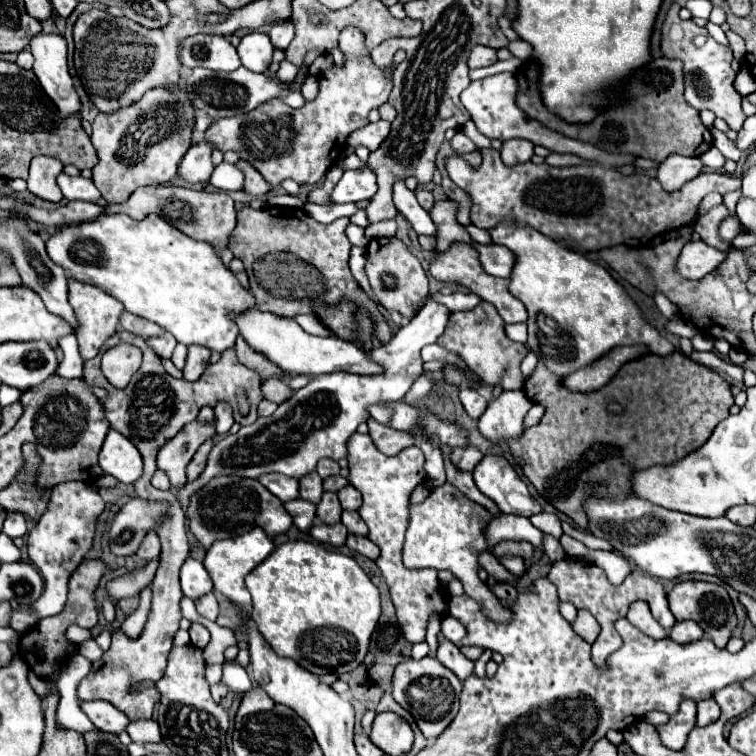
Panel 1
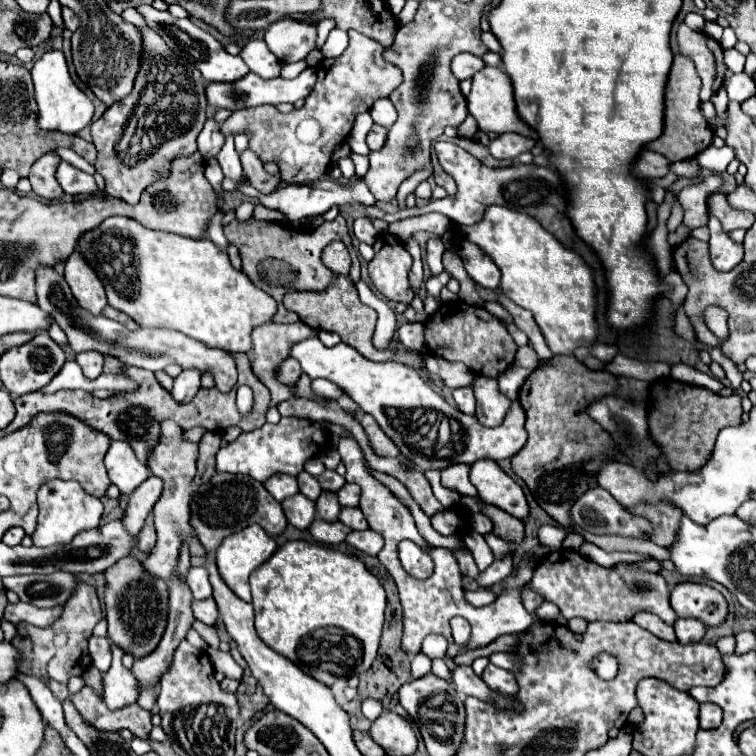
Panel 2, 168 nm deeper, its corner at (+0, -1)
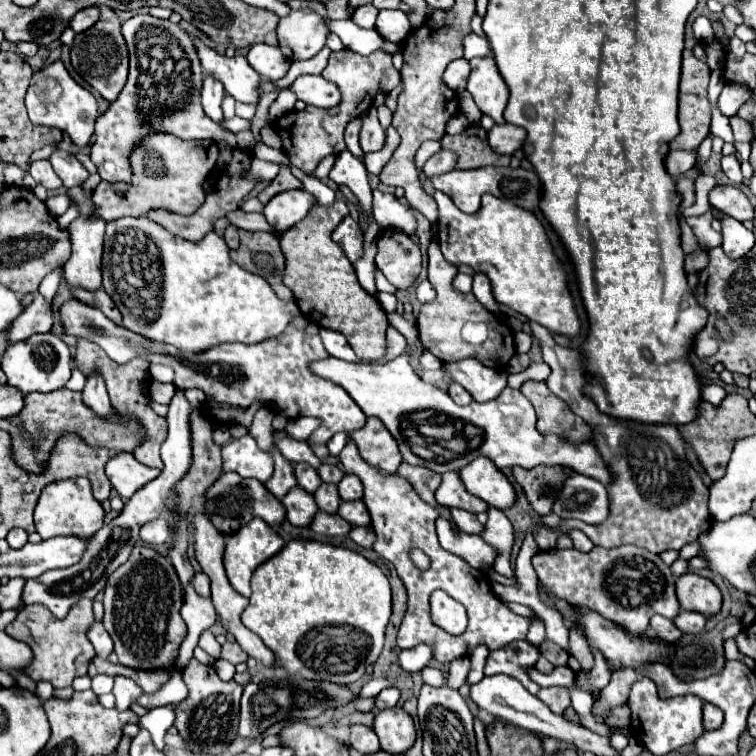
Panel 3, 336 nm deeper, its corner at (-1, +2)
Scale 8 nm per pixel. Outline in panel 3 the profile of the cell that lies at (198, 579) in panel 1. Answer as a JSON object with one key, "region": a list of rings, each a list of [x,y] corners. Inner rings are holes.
{"region":[[[202,571],[196,573],[194,579],[192,579],[192,585],[194,585],[194,589],[196,589],[198,595],[202,595],[202,597],[210,597],[210,579],[208,579],[206,573],[202,573]]]}

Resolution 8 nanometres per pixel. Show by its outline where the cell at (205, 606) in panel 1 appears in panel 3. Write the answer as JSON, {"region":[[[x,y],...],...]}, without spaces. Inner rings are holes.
{"region":[[[188,585],[184,589],[184,605],[180,609],[182,619],[188,625],[188,635],[184,637],[178,657],[176,657],[176,667],[180,669],[182,665],[188,663],[188,659],[192,657],[192,651],[198,643],[198,637],[204,629],[210,629],[216,621],[216,609],[212,605],[212,599],[204,599],[200,597],[192,585]]]}

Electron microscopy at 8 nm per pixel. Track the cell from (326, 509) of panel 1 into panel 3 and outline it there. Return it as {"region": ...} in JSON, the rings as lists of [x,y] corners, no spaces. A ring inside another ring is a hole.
{"region":[[[328,483],[320,485],[320,489],[314,493],[314,499],[316,499],[316,505],[320,507],[320,511],[324,511],[324,513],[336,513],[342,503],[336,485],[328,485]]]}

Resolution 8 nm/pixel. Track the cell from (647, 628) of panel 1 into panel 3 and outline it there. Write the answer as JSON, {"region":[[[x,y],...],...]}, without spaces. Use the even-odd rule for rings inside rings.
{"region":[[[654,615],[650,619],[650,631],[656,633],[660,639],[664,639],[668,643],[674,643],[674,641],[678,641],[682,637],[682,631],[676,629],[674,621],[670,621],[670,619],[662,617],[662,615]]]}

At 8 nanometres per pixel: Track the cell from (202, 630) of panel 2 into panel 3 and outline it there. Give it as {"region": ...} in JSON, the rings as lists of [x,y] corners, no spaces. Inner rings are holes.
{"region":[[[224,643],[222,645],[222,651],[220,651],[220,659],[226,659],[226,661],[230,661],[230,663],[240,663],[240,661],[246,661],[248,659],[248,655],[240,649],[240,645],[236,645],[236,643]]]}

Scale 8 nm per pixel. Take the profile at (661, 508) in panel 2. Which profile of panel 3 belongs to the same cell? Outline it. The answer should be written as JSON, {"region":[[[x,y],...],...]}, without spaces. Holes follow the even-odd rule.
{"region":[[[528,321],[528,325],[532,329],[532,337],[536,337],[540,341],[544,361],[552,367],[552,375],[546,379],[548,387],[560,399],[564,399],[576,415],[580,415],[584,421],[588,421],[588,425],[592,425],[594,443],[600,449],[604,461],[608,461],[608,467],[612,469],[612,473],[616,477],[616,481],[608,487],[608,495],[610,495],[610,517],[608,517],[608,521],[604,521],[600,525],[586,525],[582,521],[568,521],[566,519],[560,525],[560,529],[562,531],[580,529],[590,537],[590,541],[594,545],[600,545],[600,547],[606,547],[606,549],[620,547],[620,545],[636,545],[636,547],[644,547],[652,553],[662,553],[666,549],[676,549],[678,551],[686,543],[696,541],[700,529],[704,529],[704,525],[708,525],[708,521],[712,521],[710,513],[708,513],[708,487],[702,483],[702,479],[696,471],[688,469],[686,453],[684,453],[684,441],[682,441],[678,429],[674,425],[648,425],[648,423],[640,423],[640,421],[614,419],[614,417],[602,413],[596,407],[596,403],[584,393],[584,387],[586,387],[584,381],[588,381],[588,375],[586,375],[584,359],[582,359],[580,351],[560,347],[552,339],[552,333],[548,329],[540,327],[536,321]]]}

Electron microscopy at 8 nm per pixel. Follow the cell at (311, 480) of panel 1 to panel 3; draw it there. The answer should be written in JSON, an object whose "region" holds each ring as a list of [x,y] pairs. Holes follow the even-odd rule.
{"region":[[[296,463],[294,465],[294,473],[296,473],[296,479],[298,479],[298,485],[302,489],[306,489],[308,493],[314,493],[320,487],[320,483],[322,483],[322,479],[316,473],[316,469],[312,469],[306,463]]]}

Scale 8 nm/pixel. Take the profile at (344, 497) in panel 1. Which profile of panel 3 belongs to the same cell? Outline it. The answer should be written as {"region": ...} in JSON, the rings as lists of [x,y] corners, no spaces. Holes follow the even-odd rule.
{"region":[[[346,475],[340,483],[338,483],[338,491],[342,501],[356,501],[362,499],[362,481],[356,475]]]}

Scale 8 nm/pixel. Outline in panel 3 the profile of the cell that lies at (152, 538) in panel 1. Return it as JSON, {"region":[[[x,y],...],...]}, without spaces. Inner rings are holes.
{"region":[[[158,517],[150,523],[146,523],[140,529],[140,539],[148,545],[160,545],[168,541],[168,521],[164,517]]]}

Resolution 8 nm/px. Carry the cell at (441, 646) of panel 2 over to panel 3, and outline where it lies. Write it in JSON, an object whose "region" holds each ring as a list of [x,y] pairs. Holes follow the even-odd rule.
{"region":[[[416,645],[412,649],[404,649],[398,657],[402,669],[406,669],[408,673],[412,671],[420,671],[422,667],[426,667],[430,661],[434,659],[434,651],[432,651],[432,645]]]}

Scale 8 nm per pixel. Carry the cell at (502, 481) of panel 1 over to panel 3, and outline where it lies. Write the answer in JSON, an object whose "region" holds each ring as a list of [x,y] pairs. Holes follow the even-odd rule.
{"region":[[[478,457],[460,469],[460,479],[464,479],[466,489],[486,501],[496,509],[510,509],[516,503],[516,491],[506,475],[492,465],[486,457]]]}

